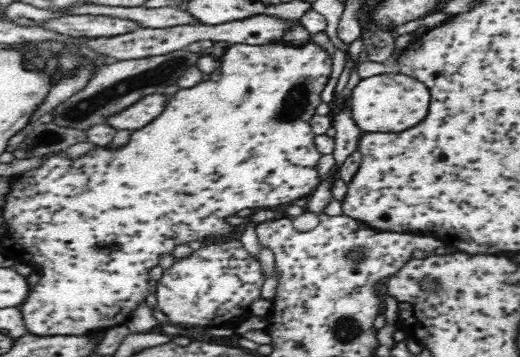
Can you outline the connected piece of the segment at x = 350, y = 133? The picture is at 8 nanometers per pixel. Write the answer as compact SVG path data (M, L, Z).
M344 107L337 115L332 115L332 118L333 127L336 129L336 134L333 137L335 145L332 154L336 165L340 167L353 151L359 149L359 141L364 133L352 121L348 107Z

